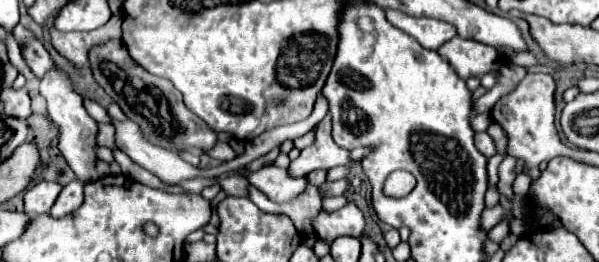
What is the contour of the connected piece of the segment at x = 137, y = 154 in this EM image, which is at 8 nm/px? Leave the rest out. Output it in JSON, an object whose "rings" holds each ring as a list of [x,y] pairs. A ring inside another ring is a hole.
{"rings":[[[110,118],[112,126],[116,128],[116,146],[126,152],[138,166],[150,170],[166,184],[178,184],[180,180],[198,178],[204,176],[202,168],[196,168],[188,162],[184,162],[176,152],[164,150],[162,146],[156,146],[148,142],[132,120],[116,120]]]}

